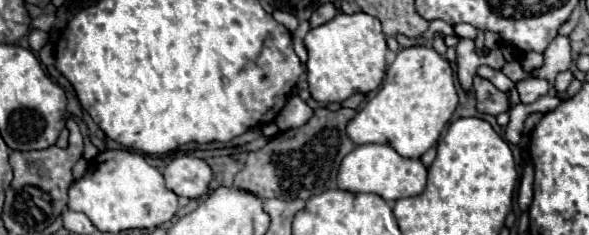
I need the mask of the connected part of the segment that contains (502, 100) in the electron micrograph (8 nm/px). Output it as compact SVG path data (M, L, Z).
M475 76L475 78L473 78L473 88L475 88L475 98L477 98L477 108L479 108L479 112L497 116L497 114L509 110L509 106L511 106L509 92L497 90L487 78Z

